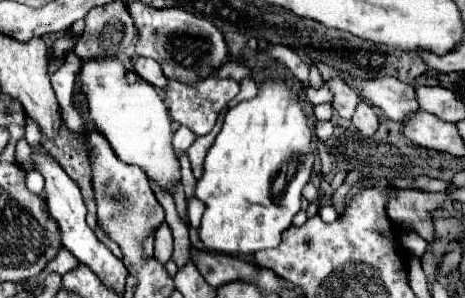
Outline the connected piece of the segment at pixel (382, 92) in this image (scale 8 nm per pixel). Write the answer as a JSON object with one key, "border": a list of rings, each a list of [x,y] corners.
{"border":[[[379,78],[371,82],[349,80],[349,82],[353,82],[361,90],[361,98],[381,108],[395,122],[403,122],[409,114],[419,110],[413,86],[407,86],[397,78]]]}

